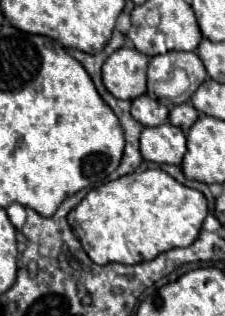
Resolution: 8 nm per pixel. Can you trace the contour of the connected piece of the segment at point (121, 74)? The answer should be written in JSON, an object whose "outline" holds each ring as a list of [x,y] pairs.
{"outline":[[[123,46],[115,50],[103,64],[103,82],[107,90],[119,100],[135,100],[147,90],[149,58],[137,52],[133,46]]]}

